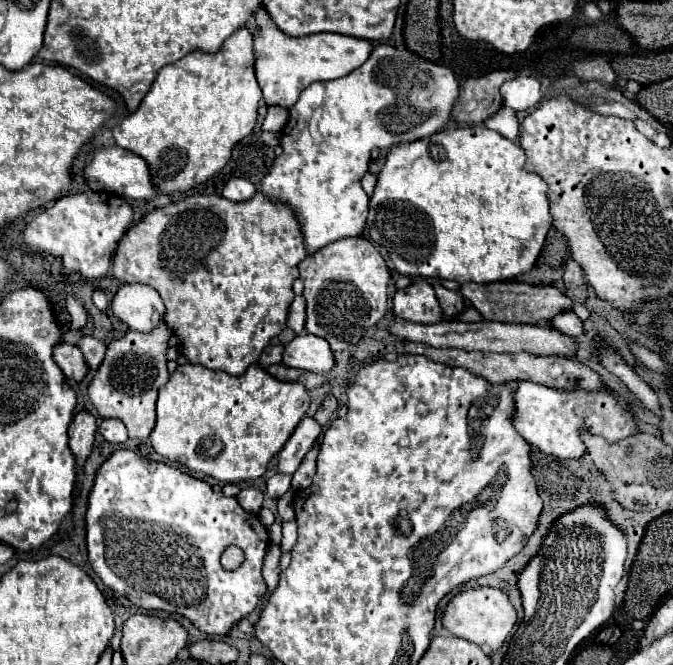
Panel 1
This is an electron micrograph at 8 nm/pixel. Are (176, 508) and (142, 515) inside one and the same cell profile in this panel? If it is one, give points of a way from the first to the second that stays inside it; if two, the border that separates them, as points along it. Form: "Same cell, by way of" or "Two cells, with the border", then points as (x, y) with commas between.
Same cell, by way of (168, 506)

